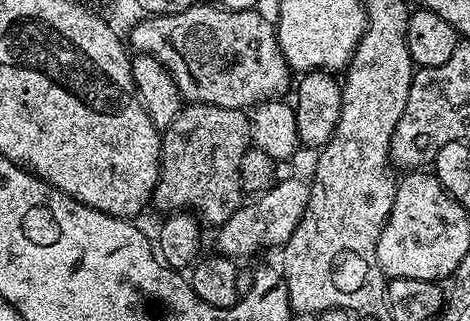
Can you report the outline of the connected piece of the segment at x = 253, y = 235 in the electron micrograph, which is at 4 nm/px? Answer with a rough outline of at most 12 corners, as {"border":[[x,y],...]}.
{"border":[[289,176],[216,229],[222,256],[284,246],[305,216],[308,179]]}

